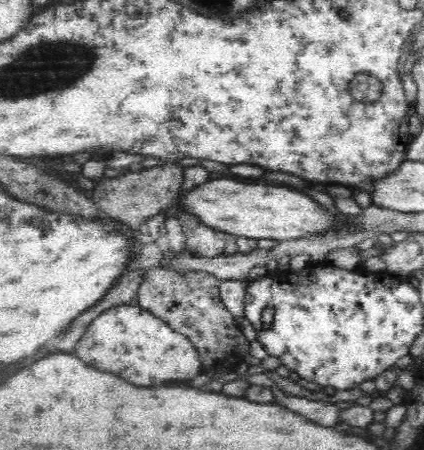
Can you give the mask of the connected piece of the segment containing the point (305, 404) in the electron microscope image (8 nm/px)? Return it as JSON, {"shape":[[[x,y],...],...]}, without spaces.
{"shape":[[[277,394],[275,398],[277,398],[279,406],[283,406],[319,426],[333,426],[341,412],[341,409],[337,407],[338,402],[329,403],[295,396],[283,396],[283,394]]]}

